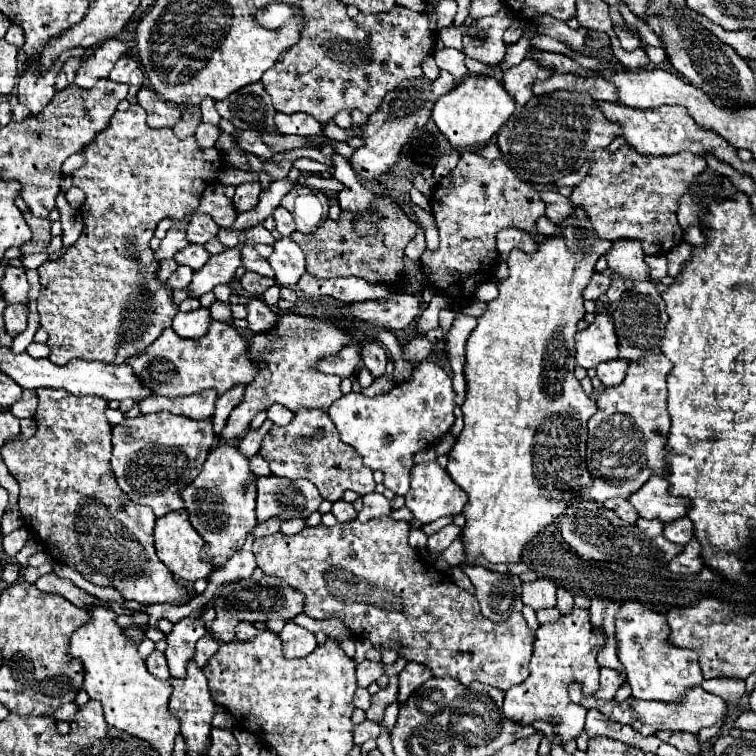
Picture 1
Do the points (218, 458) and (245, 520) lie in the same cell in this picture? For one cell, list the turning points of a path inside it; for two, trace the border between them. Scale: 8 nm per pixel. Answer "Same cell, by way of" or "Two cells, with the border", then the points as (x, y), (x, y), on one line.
Same cell, by way of (224, 492)

